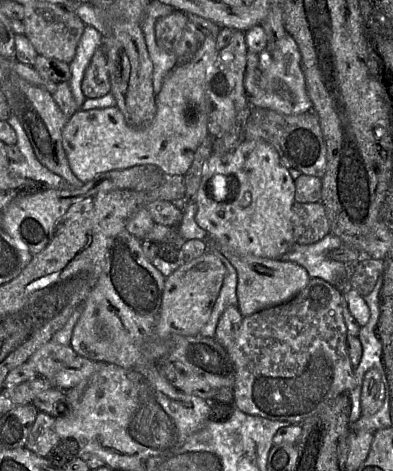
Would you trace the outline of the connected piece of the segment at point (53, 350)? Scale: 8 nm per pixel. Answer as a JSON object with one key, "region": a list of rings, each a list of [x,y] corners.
{"region":[[[50,340],[36,350],[26,362],[34,364],[38,376],[51,379],[77,356],[71,345],[62,345]]]}

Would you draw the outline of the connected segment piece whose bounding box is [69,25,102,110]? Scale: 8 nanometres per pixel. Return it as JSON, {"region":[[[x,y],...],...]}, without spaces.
{"region":[[[92,26],[85,27],[77,45],[75,57],[70,62],[69,80],[73,98],[78,110],[82,108],[86,97],[82,92],[82,80],[95,51],[102,45],[102,35]]]}

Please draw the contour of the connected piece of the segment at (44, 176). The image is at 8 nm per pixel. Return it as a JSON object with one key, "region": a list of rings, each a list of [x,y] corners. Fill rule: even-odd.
{"region":[[[10,115],[7,119],[7,122],[16,133],[16,146],[23,155],[23,158],[20,161],[10,161],[10,173],[14,176],[30,178],[32,180],[43,182],[50,188],[73,188],[61,176],[50,171],[37,159],[28,136],[18,118],[14,115]]]}

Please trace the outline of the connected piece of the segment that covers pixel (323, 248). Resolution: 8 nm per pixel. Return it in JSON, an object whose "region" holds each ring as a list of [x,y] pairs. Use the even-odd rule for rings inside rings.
{"region":[[[332,233],[312,244],[295,243],[283,256],[282,260],[291,261],[302,266],[310,278],[321,278],[345,291],[351,277],[351,265],[333,260],[329,252],[339,248],[343,243]]]}

